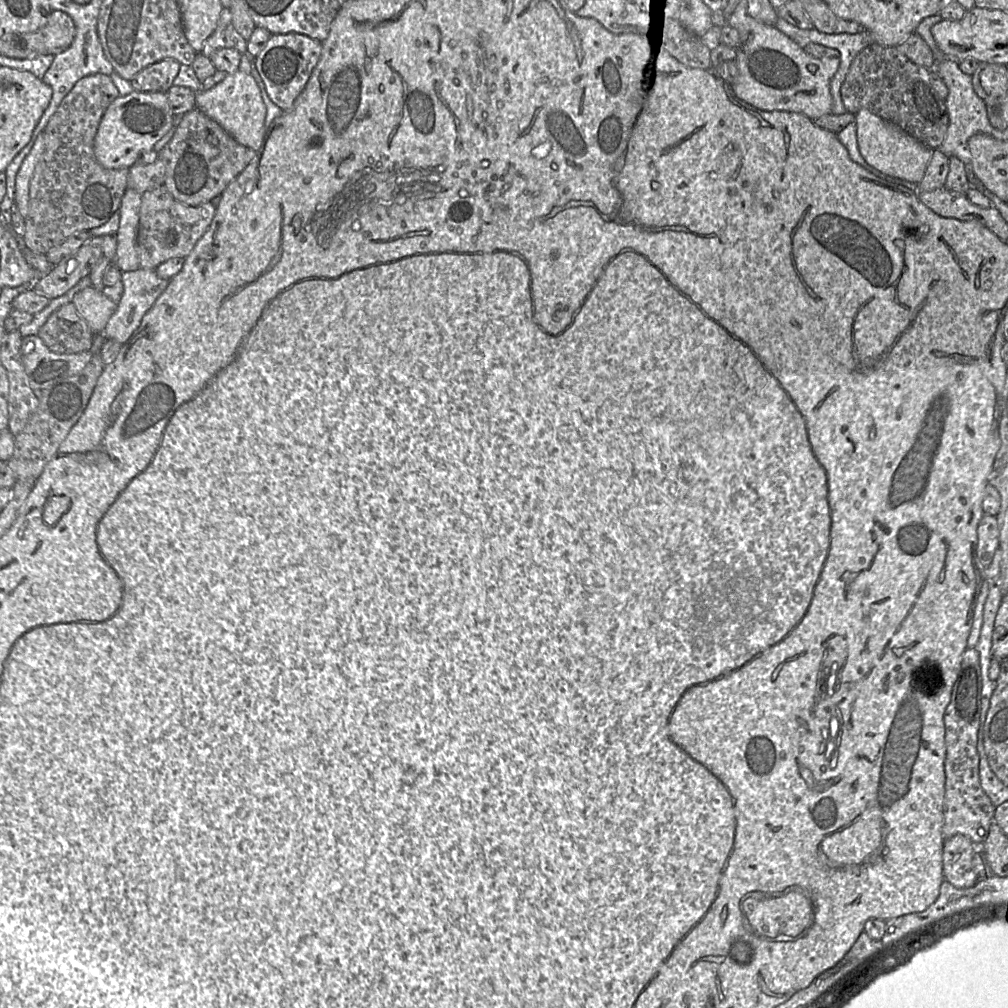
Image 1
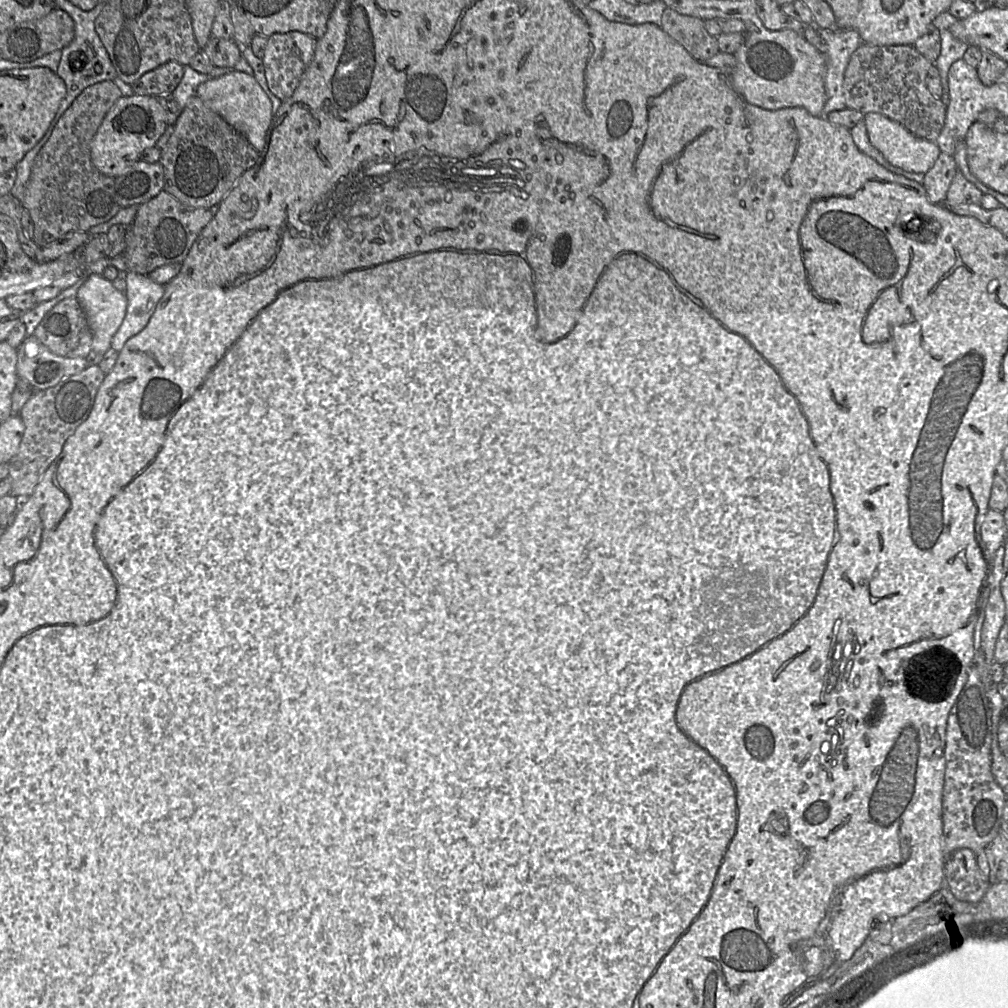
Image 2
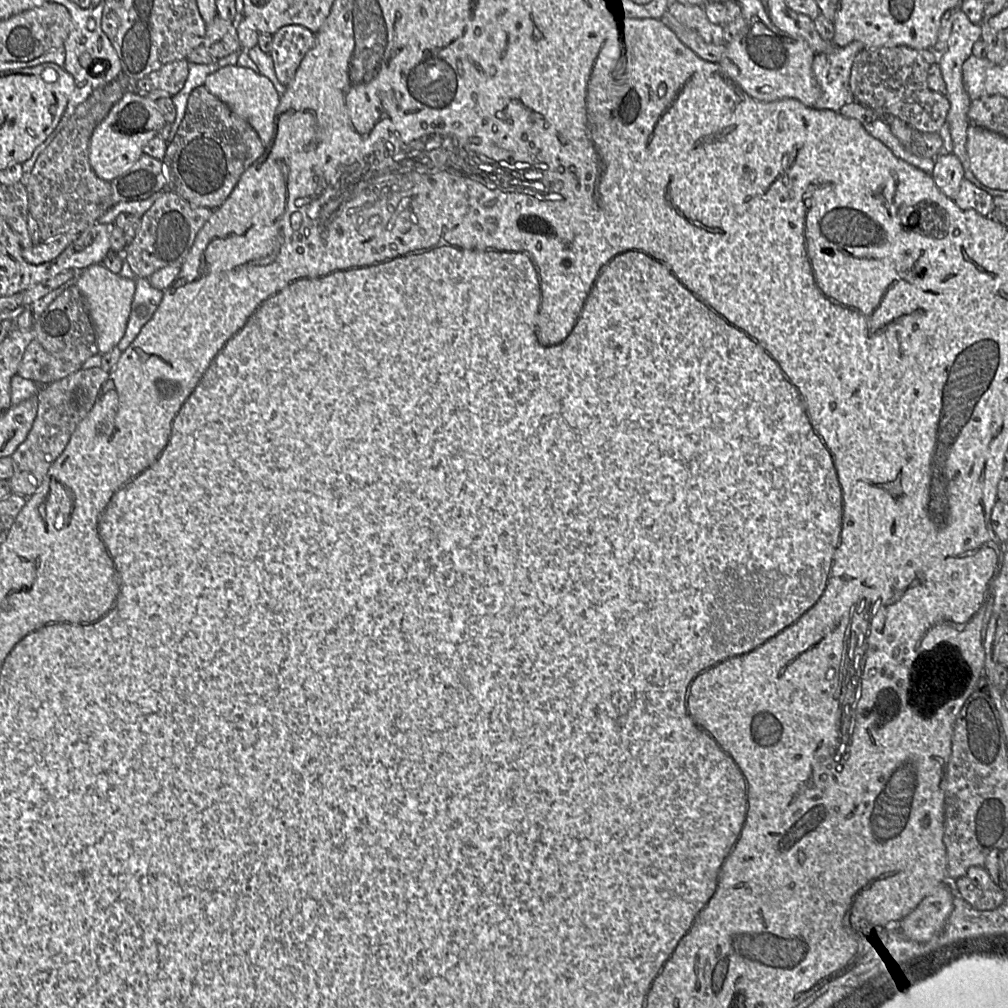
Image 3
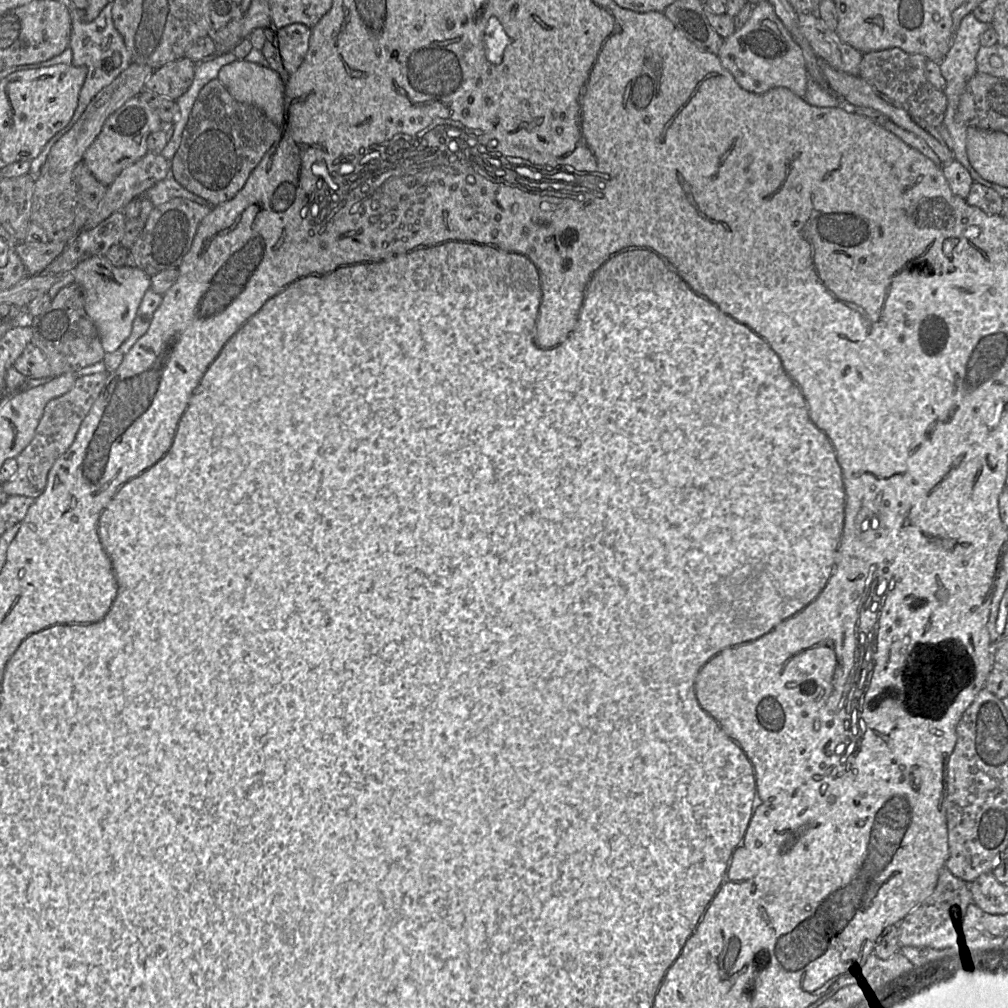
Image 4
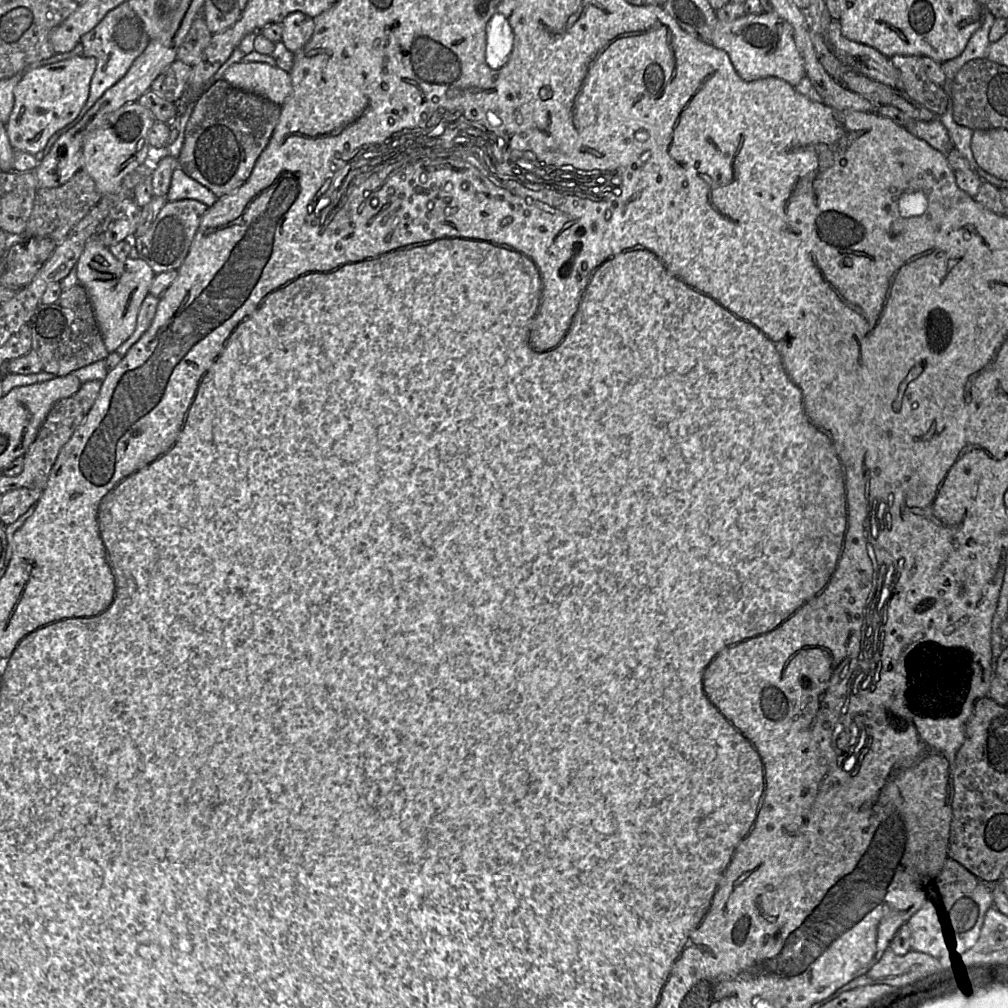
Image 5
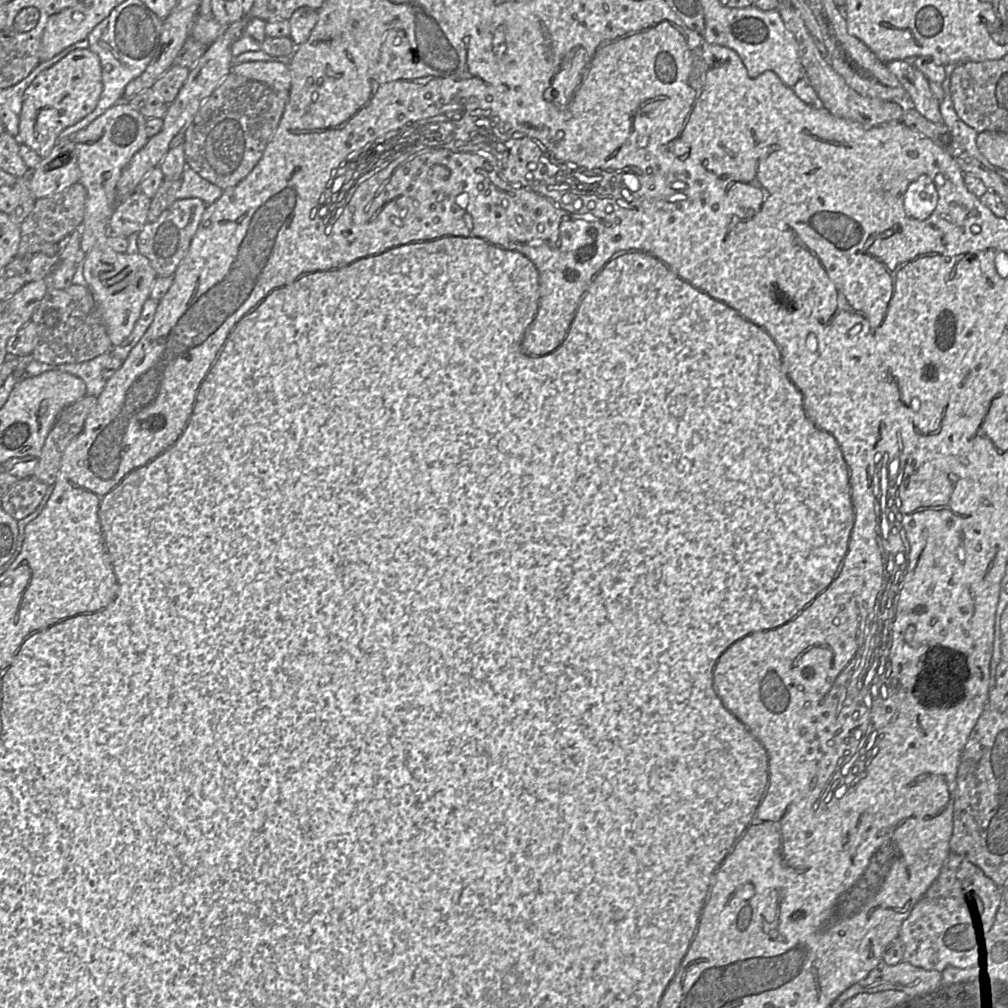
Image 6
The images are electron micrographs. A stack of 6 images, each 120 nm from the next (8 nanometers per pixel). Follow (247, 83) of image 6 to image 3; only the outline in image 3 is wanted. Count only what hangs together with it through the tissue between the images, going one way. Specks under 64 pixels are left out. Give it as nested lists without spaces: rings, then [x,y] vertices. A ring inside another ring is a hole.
[[[202,85],[195,88],[187,102],[185,115],[174,137],[167,143],[162,159],[167,176],[167,188],[195,207],[215,209],[222,205],[238,183],[241,175],[264,153],[265,146],[257,132],[237,116],[219,98]]]

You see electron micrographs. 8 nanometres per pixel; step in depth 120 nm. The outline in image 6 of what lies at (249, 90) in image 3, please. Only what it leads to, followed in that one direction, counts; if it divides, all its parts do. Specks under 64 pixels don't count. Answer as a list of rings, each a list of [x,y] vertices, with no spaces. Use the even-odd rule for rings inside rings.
[[[251,61],[232,65],[231,72],[247,79],[266,83],[278,90],[291,87],[288,66],[281,62]]]

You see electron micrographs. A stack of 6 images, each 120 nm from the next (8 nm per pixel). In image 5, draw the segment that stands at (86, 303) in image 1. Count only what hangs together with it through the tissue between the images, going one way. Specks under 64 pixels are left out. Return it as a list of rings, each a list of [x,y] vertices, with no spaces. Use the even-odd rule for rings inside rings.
[[[95,233],[87,240],[75,267],[79,284],[89,296],[104,345],[109,353],[115,352],[134,332],[140,306],[150,293],[155,273],[141,258],[118,260]]]

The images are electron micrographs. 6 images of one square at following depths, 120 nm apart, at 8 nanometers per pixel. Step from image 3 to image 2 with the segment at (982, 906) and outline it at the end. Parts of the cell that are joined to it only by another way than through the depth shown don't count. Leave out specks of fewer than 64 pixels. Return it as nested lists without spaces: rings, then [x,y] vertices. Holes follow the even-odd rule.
[[[968,848],[953,852],[945,861],[944,883],[961,901],[979,902],[990,886],[980,871],[975,853]]]

